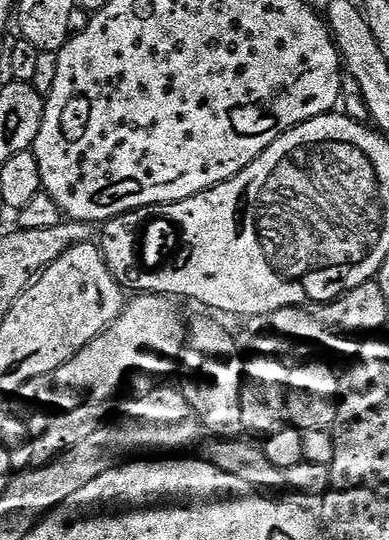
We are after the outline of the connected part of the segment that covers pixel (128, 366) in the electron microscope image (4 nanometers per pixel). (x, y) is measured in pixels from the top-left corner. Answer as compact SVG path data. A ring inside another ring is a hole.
M140 293L136 295L136 298L129 300L127 304L125 304L124 309L120 312L118 317L114 319L114 323L108 329L103 329L99 333L99 335L94 338L94 340L89 343L86 347L82 347L82 351L78 351L78 355L74 355L70 358L69 361L65 363L60 369L57 369L54 374L54 405L57 410L63 411L66 409L73 409L74 407L78 407L82 403L86 403L87 401L108 401L112 399L112 396L115 395L116 392L119 391L120 388L123 387L124 384L127 383L131 377L164 377L168 372L171 371L172 365L167 361L167 357L176 357L179 358L181 356L182 350L186 344L186 320L184 321L184 317L180 314L180 309L175 300L171 297L166 297L162 293Z

